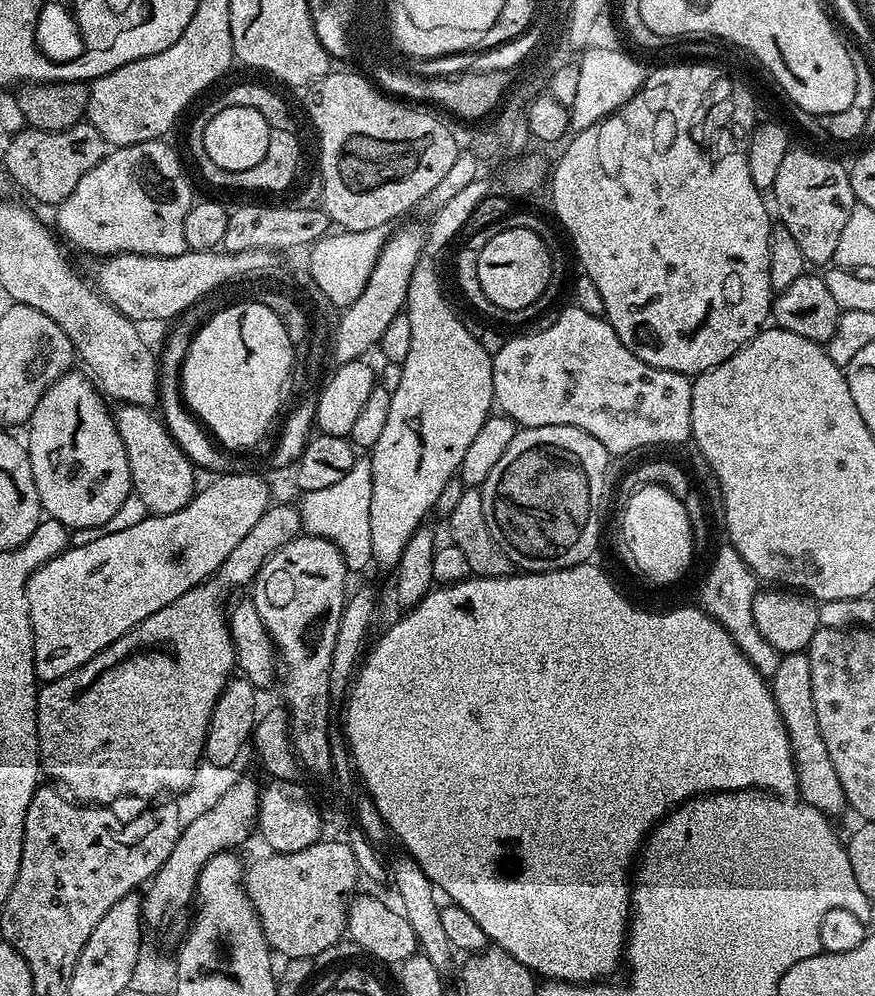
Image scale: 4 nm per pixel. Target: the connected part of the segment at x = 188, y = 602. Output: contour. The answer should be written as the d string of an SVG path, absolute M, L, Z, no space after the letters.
M205 582L191 588L186 594L182 594L182 598L178 598L174 602L170 602L168 606L162 610L158 610L154 616L148 617L144 623L131 628L122 638L118 638L111 646L105 648L104 651L98 653L94 658L90 658L90 662L86 662L81 668L76 668L70 674L66 674L57 680L47 681L36 693L36 725L38 726L38 746L44 744L44 748L76 748L76 788L84 788L84 792L88 792L88 796L96 796L96 792L100 792L100 796L113 796L115 801L119 801L124 796L156 796L159 792L172 792L179 794L185 788L190 787L192 779L195 776L195 770L199 762L201 762L204 754L204 739L208 733L208 723L214 714L214 708L218 702L218 698L222 694L222 690L228 685L228 681L233 679L234 669L237 667L236 647L232 644L232 630L229 621L226 619L226 608L220 605L220 588L213 582Z

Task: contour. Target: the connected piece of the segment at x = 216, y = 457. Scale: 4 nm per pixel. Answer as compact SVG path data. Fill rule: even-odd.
M202 299L197 304L192 304L180 317L175 321L172 333L168 336L168 345L164 348L164 356L159 357L158 367L160 370L160 394L158 397L158 408L161 408L162 419L168 433L180 449L188 455L197 469L216 468L223 462L225 453L214 443L213 437L202 427L195 415L186 407L182 399L182 365L184 355L188 353L188 346L193 336L196 335L201 323L208 319L210 315L209 301Z

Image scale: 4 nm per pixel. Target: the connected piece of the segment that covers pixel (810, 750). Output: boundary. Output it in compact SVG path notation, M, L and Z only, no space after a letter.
M790 652L781 655L776 671L770 677L772 697L778 706L778 714L786 726L786 734L790 738L792 757L796 763L796 792L805 804L814 806L829 818L836 818L840 811L848 808L848 795L842 790L842 782L838 782L838 773L834 770L834 762L830 762L830 754L826 750L826 742L822 742L822 730L818 730L818 718L814 714L814 686L810 686L810 662L804 652Z

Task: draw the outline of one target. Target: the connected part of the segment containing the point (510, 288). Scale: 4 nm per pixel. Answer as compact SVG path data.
M502 230L502 234L494 234L490 242L479 245L475 253L478 282L486 298L501 313L517 314L523 308L531 309L540 300L540 295L548 288L552 280L552 256L549 245L545 244L534 230Z

